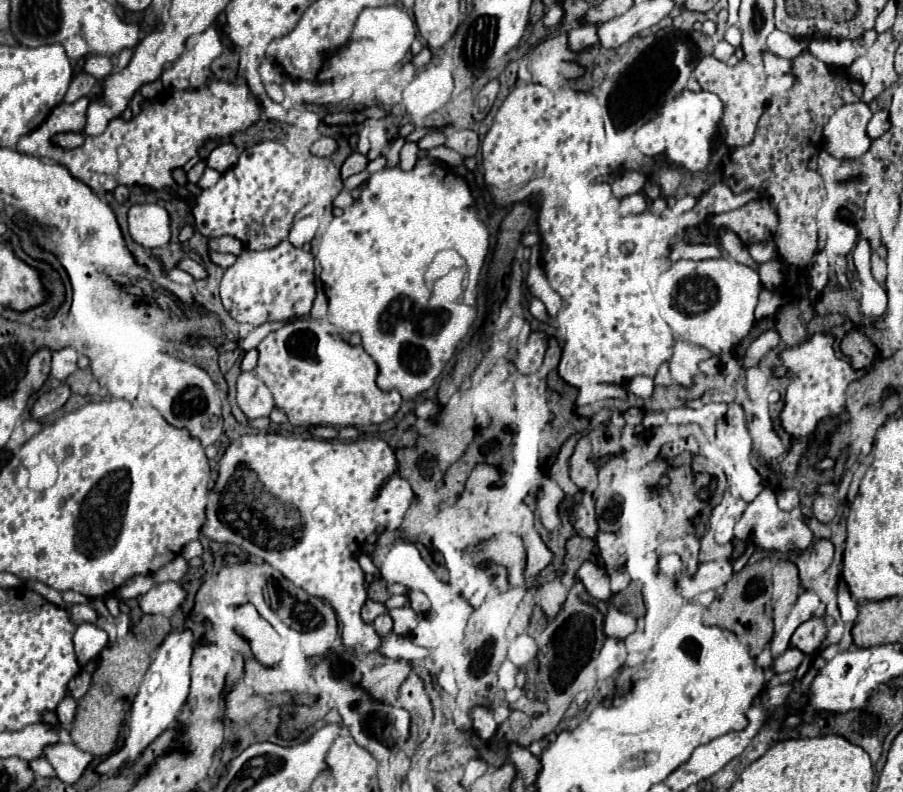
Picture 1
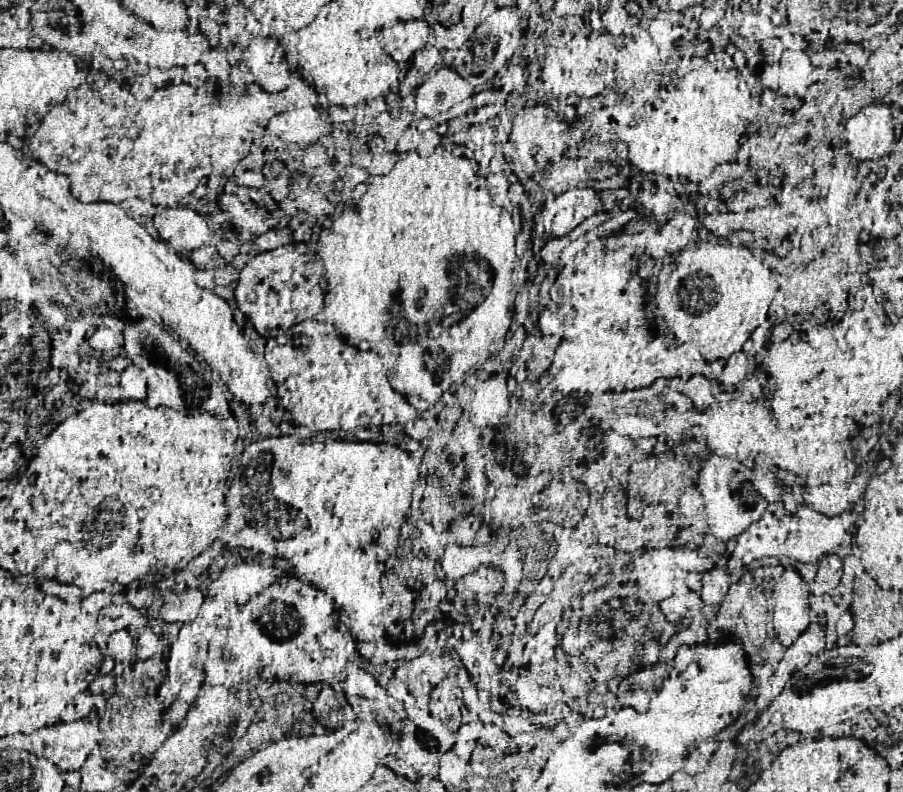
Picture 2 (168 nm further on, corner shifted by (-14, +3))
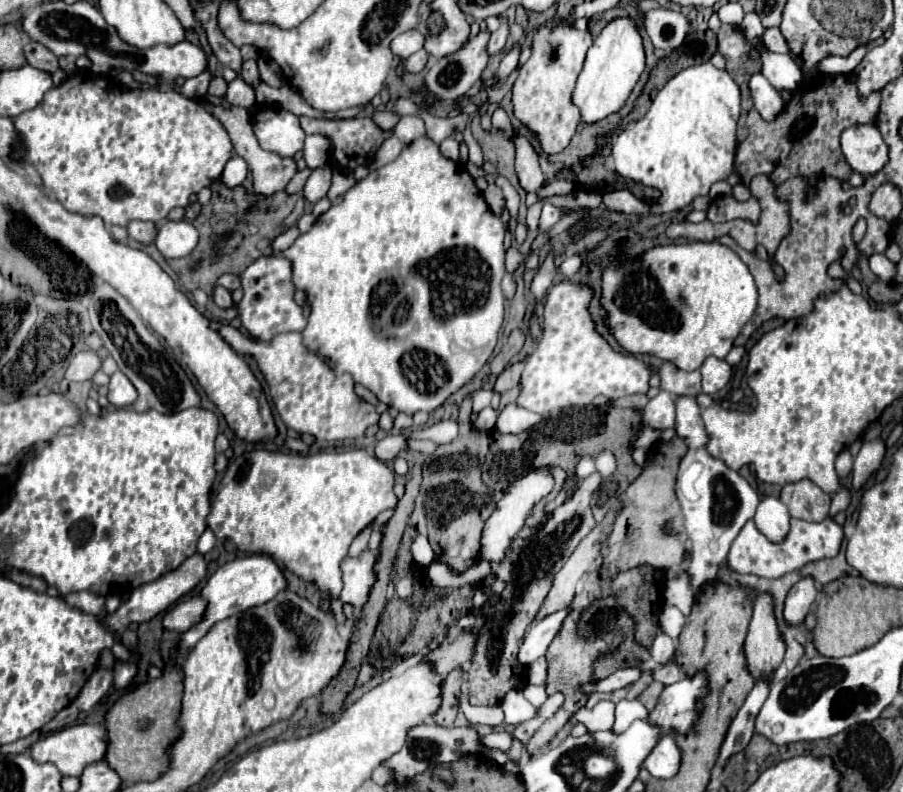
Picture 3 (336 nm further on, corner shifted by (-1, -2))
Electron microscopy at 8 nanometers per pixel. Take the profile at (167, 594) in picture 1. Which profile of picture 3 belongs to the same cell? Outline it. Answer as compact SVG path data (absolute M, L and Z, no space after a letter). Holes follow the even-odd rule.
M201 597L183 599L173 609L167 611L163 625L169 631L185 633L203 619L203 613L205 613L205 599L201 599Z

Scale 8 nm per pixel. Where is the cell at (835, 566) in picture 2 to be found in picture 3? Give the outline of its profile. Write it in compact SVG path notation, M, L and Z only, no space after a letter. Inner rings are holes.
M803 577L799 583L795 583L785 599L783 607L783 619L787 625L801 625L805 617L811 613L813 603L817 599L815 581L811 577Z

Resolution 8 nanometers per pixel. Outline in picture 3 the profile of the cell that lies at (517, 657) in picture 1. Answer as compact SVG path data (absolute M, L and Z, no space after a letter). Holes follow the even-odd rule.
M563 607L551 615L545 615L543 619L539 619L527 633L523 639L523 645L519 649L519 663L521 665L531 665L535 659L543 657L547 647L551 645L551 641L555 639L557 631L561 629L561 623L565 621L565 617L569 615L569 607Z

